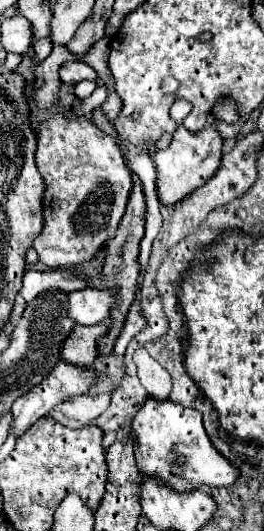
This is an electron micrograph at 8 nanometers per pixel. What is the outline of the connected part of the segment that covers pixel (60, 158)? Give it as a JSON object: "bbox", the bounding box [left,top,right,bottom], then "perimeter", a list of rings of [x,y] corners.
{"bbox":[33,112,131,270],"perimeter":[[[73,112],[53,114],[39,130],[35,164],[39,174],[45,180],[45,198],[43,198],[43,216],[45,226],[35,238],[33,248],[39,254],[39,260],[57,270],[57,268],[75,268],[91,260],[109,238],[115,236],[115,230],[123,218],[125,204],[131,190],[131,172],[125,164],[125,158],[119,154],[117,142],[103,134],[91,120],[85,116],[73,116]]]}

